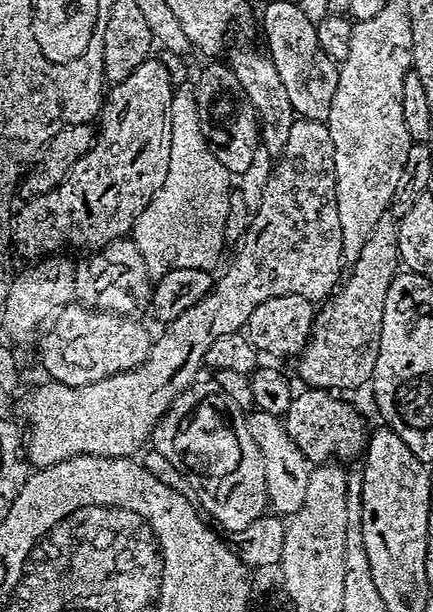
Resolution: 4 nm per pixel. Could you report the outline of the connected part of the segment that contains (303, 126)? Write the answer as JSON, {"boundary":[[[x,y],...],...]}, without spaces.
{"boundary":[[[298,117],[291,128],[285,151],[279,158],[280,161],[274,165],[267,180],[261,207],[252,215],[249,239],[242,244],[237,259],[230,264],[229,271],[222,278],[216,279],[211,293],[202,302],[183,312],[179,320],[168,323],[167,328],[162,329],[165,331],[156,335],[144,365],[136,370],[125,370],[122,374],[112,374],[102,382],[86,382],[84,386],[68,386],[62,382],[45,380],[42,386],[35,387],[26,396],[21,414],[25,417],[24,425],[27,427],[27,458],[32,465],[34,462],[34,467],[55,466],[80,457],[132,459],[136,455],[133,453],[144,442],[148,443],[152,439],[161,419],[174,409],[181,395],[194,385],[192,382],[196,380],[197,373],[203,370],[207,348],[211,348],[219,336],[244,331],[248,327],[249,317],[255,308],[259,308],[259,304],[263,304],[263,300],[294,294],[317,304],[320,298],[328,299],[338,289],[343,278],[341,262],[345,253],[337,203],[335,144],[331,140],[328,125]]]}

